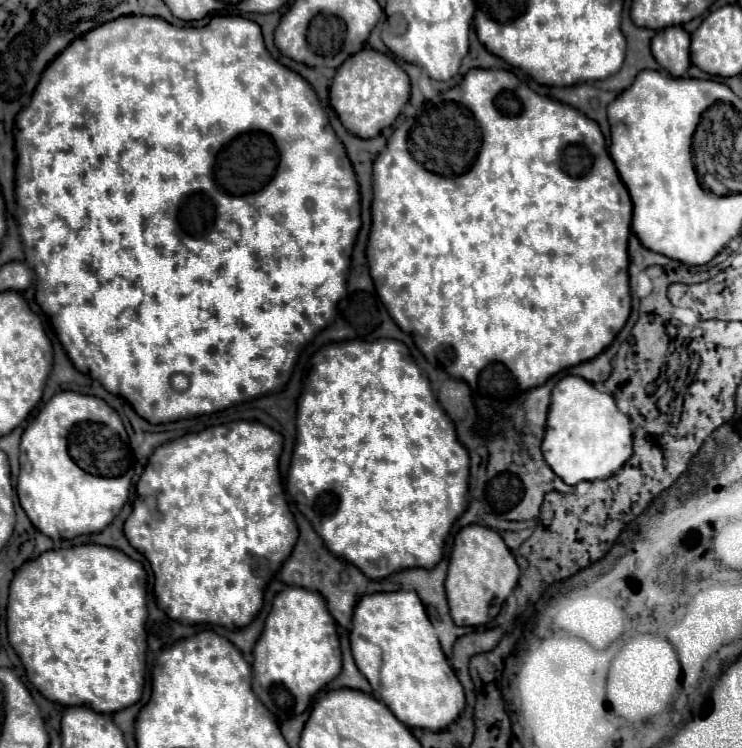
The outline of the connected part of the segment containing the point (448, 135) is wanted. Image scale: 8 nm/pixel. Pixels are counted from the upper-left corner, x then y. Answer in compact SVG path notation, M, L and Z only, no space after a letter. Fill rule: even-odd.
M471 69L471 71L465 75L465 79L463 79L461 85L457 85L457 87L453 87L453 89L449 89L449 91L443 93L443 103L431 105L431 107L441 107L441 109L435 111L435 115L439 115L439 119L435 117L435 121L437 121L437 123L435 123L435 129L437 129L435 133L429 133L429 131L427 131L427 125L429 125L429 123L423 123L423 131L425 131L425 133L423 133L423 163L417 163L417 157L407 149L407 123L399 125L399 127L393 131L393 135L391 135L391 139L389 139L385 151L381 151L381 153L377 155L377 159L375 159L375 163L373 163L373 205L371 205L371 211L373 211L373 225L371 225L369 245L367 245L369 273L371 273L371 277L373 277L373 283L375 283L375 287L377 287L377 293L379 293L379 297L381 297L383 305L387 307L389 315L395 319L395 323L397 323L405 333L409 333L409 335L419 343L419 347L421 347L425 359L427 359L429 363L433 363L433 365L443 367L451 377L463 379L463 381L469 383L469 385L471 385L471 383L477 383L477 387L471 389L471 395L473 395L475 403L477 403L481 409L485 409L489 415L477 417L473 429L475 429L477 433L481 433L481 435L493 437L493 435L495 435L495 427L501 425L501 423L499 423L499 419L501 419L499 415L503 415L503 409L509 407L509 405L515 401L515 389L517 389L517 401L521 401L521 397L527 393L527 391L521 391L521 389L535 389L535 387L543 385L551 375L555 375L555 373L559 373L559 371L563 371L563 369L567 369L567 367L573 367L573 365L577 365L577 363L581 363L581 361L593 359L595 355L599 355L603 349L607 349L607 347L611 345L611 341L615 339L615 335L617 335L617 333L623 329L623 325L627 323L629 313L631 313L631 295L629 295L629 275L627 275L625 269L627 269L627 263L629 263L629 257L627 257L627 241L629 241L629 233L631 233L631 209L633 209L633 205L631 205L631 199L629 199L629 193L627 193L625 185L621 183L621 179L619 179L619 175L617 175L617 169L615 169L613 161L611 161L609 155L605 153L605 139L603 139L603 135L601 135L599 125L597 125L593 119L585 117L581 111L577 111L577 109L573 109L571 105L567 105L567 103L561 103L561 101L555 101L555 99L549 99L549 97L545 96L543 97L543 95L537 95L537 93L535 93L533 89L529 89L523 81L519 81L511 71L503 71L503 69ZM489 363L503 363L503 365L513 373L513 377L515 377L517 381L515 381L511 375L509 375L509 379L495 379L495 371L489 371L489 377L479 375Z

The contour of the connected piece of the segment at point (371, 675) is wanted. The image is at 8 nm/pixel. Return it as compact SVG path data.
M413 589L361 595L353 611L349 641L355 663L367 677L373 693L379 695L393 715L397 715L407 727L441 731L463 711L463 687L455 671L449 667L439 647L437 633Z

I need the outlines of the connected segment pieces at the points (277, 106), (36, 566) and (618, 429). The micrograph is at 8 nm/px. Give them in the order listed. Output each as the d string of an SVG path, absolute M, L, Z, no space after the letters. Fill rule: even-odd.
M125 15L115 21L103 23L95 29L91 29L87 35L75 39L65 51L61 51L43 71L41 81L35 87L35 93L31 97L29 107L25 107L17 115L17 133L15 133L15 151L17 151L17 177L15 177L15 199L17 199L17 221L21 239L25 245L25 261L37 275L37 293L35 301L39 303L41 311L49 317L51 325L55 327L55 333L67 351L71 363L85 375L97 379L107 391L125 397L133 409L147 419L149 423L167 423L167 421L179 421L191 415L207 415L215 411L227 409L227 405L235 405L241 401L247 401L251 397L275 391L283 387L289 381L293 363L297 359L299 349L317 333L321 327L327 327L335 321L337 303L345 295L345 275L353 251L353 243L357 237L357 231L361 227L361 211L359 211L359 185L353 171L353 165L347 157L347 151L343 143L337 139L333 127L329 125L329 119L325 111L319 105L319 99L311 85L295 71L283 67L279 61L275 61L263 43L261 27L255 21L249 21L245 17L213 17L205 27L175 27L167 23L161 17L143 17L143 15ZM175 373L185 373L191 381L187 391L173 391L171 377Z
M103 545L51 549L15 569L7 603L9 643L43 697L61 705L89 705L101 713L121 711L141 699L147 649L145 579L147 573L141 563Z
M567 375L553 389L547 433L541 449L547 465L567 485L605 479L619 471L633 453L631 421L619 411L613 395L597 391L583 377Z

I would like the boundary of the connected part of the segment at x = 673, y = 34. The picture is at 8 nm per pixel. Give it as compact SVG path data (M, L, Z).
M667 27L651 39L655 61L673 77L683 77L689 69L689 33L683 27Z

